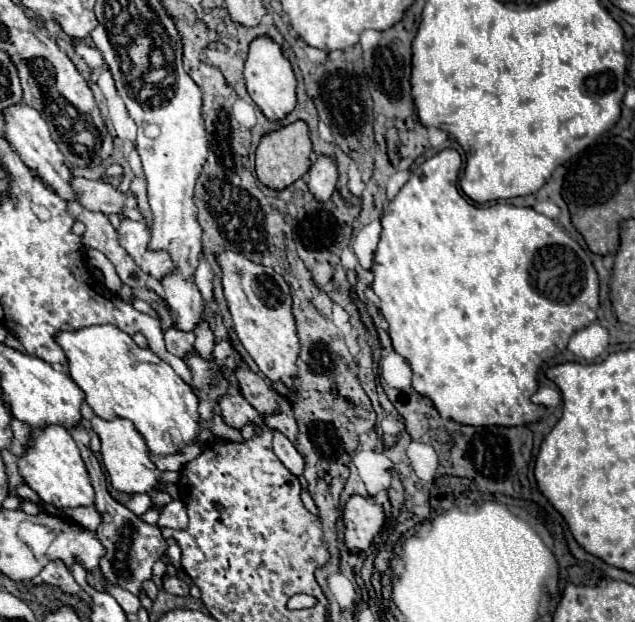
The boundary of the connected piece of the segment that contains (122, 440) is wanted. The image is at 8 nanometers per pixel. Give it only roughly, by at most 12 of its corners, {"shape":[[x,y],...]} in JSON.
{"shape":[[92,416],[118,492],[148,494],[160,472],[126,418]]}

